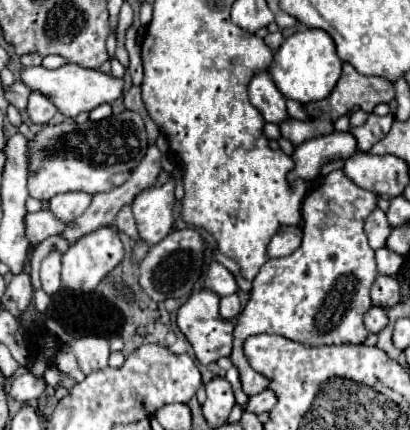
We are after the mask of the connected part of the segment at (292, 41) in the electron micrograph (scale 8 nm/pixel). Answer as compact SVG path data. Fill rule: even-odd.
M302 30L292 34L280 46L280 50L274 54L268 72L284 98L308 104L324 100L332 92L342 72L342 60L336 56L334 40L324 30Z

